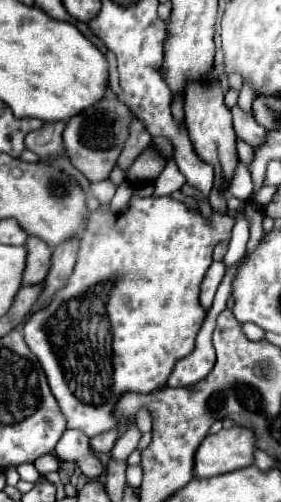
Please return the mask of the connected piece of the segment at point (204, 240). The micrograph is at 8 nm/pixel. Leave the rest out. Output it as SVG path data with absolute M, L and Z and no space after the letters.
M131 197L129 205L113 219L107 217L107 209L99 207L99 211L91 213L87 219L87 227L83 231L81 237L81 251L79 251L79 259L75 265L75 271L71 273L71 277L67 279L67 285L63 285L63 289L59 289L59 293L55 293L55 297L51 299L51 305L47 305L47 309L37 309L23 325L23 337L27 347L33 351L33 355L39 359L51 393L55 395L61 413L67 419L67 427L69 429L81 429L87 437L95 437L99 433L105 433L109 429L115 427L115 417L113 417L113 407L117 403L117 399L125 393L125 391L135 391L135 393L151 393L155 389L161 389L167 385L167 379L171 375L171 369L175 367L175 363L183 357L189 355L195 347L195 337L201 329L201 323L205 319L205 309L199 303L199 285L209 269L209 265L213 263L213 249L217 243L227 241L231 237L231 229L235 225L235 219L229 215L221 215L217 211L213 211L213 215L209 219L205 219L199 211L189 209L183 201L173 201L171 197Z

